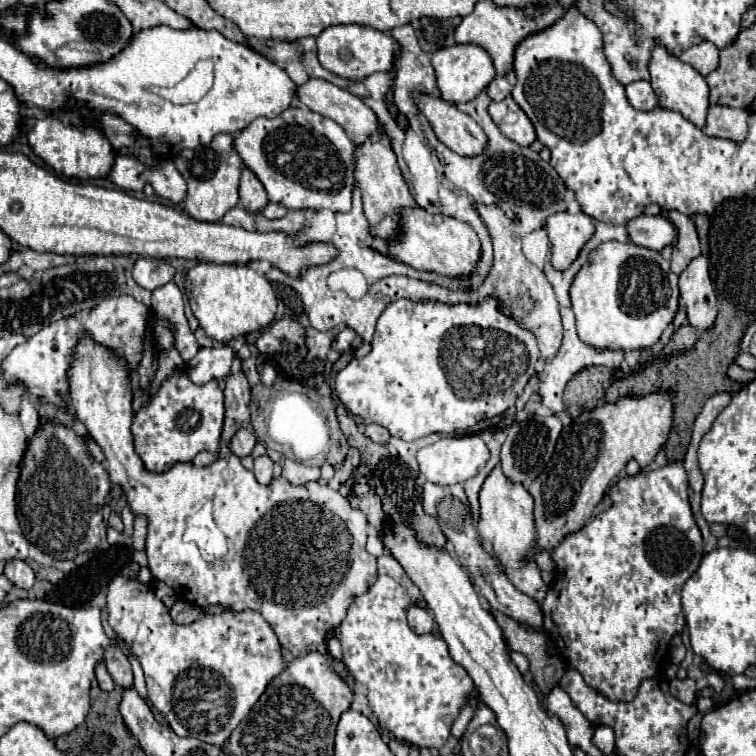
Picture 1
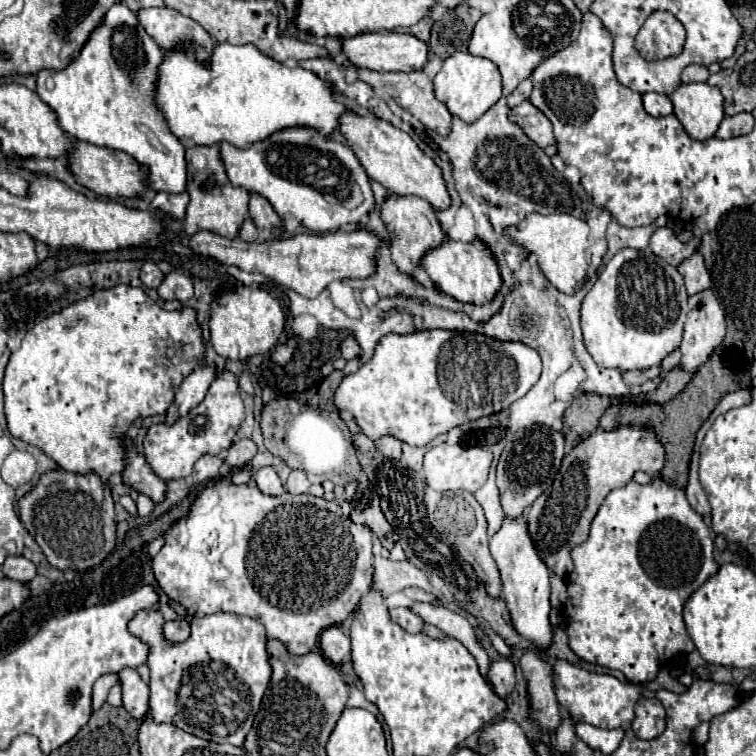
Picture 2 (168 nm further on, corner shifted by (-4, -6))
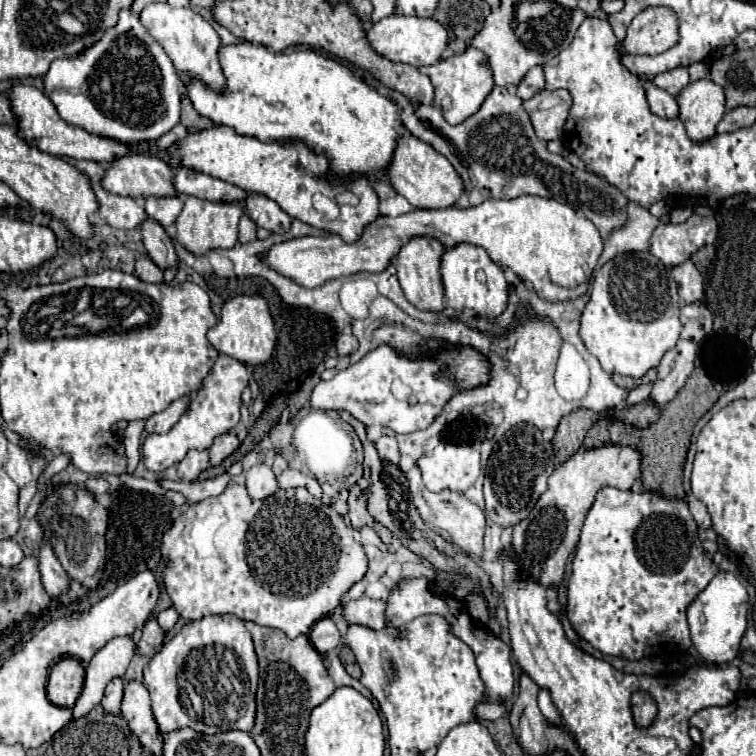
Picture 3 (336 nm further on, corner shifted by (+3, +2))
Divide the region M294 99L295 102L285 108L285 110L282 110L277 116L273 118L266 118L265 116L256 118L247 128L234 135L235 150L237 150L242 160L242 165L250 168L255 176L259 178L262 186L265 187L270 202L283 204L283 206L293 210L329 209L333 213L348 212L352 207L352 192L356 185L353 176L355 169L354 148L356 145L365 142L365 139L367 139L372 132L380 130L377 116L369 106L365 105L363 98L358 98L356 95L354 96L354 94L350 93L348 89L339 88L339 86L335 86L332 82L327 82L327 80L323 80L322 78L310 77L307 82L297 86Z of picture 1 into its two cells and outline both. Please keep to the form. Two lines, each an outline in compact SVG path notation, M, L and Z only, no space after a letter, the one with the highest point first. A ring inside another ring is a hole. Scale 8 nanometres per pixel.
M310 77L307 82L297 86L294 99L295 102L305 105L313 112L317 112L317 114L321 114L325 118L335 120L337 124L340 124L345 129L347 135L356 145L365 142L365 139L372 132L380 130L375 112L365 105L363 98L358 98L350 93L348 89L339 88L339 86L335 86L332 82L327 82L327 80L322 78Z
M298 102L292 103L273 118L262 116L234 135L242 165L259 178L270 202L288 209L329 209L348 212L356 185L354 148L345 129Z

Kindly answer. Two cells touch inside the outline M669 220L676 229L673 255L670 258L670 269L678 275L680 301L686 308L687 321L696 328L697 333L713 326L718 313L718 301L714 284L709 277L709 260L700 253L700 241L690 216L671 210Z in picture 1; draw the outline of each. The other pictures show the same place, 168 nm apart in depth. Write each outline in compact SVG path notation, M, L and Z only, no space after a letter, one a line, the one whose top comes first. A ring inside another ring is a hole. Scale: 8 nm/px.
M671 210L669 220L676 229L673 255L670 258L670 269L675 275L681 275L689 262L700 255L700 241L690 216Z
M702 253L678 275L680 301L697 333L713 326L718 313L716 290L709 276L709 260Z

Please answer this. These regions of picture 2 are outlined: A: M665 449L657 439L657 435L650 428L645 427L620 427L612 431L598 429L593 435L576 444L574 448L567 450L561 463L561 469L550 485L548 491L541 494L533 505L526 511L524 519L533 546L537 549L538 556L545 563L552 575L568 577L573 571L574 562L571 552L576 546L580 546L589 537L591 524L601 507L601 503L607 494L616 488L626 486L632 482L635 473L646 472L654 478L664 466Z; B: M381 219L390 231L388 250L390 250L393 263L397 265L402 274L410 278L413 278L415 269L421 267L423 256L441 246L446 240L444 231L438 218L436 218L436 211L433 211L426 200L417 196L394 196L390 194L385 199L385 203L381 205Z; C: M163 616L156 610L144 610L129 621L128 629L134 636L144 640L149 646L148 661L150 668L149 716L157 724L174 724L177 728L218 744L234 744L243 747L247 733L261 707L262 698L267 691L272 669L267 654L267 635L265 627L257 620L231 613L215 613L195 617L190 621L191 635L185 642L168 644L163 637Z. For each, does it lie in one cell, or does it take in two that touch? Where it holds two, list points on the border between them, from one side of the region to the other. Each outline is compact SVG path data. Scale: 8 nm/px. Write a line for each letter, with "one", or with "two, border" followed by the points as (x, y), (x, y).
A: one
B: one
C: one

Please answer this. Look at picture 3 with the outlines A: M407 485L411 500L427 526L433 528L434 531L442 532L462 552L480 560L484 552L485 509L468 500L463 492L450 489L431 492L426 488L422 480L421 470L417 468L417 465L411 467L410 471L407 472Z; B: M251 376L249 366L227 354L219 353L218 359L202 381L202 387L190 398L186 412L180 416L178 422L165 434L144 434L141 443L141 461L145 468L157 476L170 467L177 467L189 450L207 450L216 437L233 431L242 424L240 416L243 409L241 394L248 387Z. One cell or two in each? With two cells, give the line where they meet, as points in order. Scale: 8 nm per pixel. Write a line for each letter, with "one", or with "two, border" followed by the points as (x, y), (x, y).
A: one
B: one

